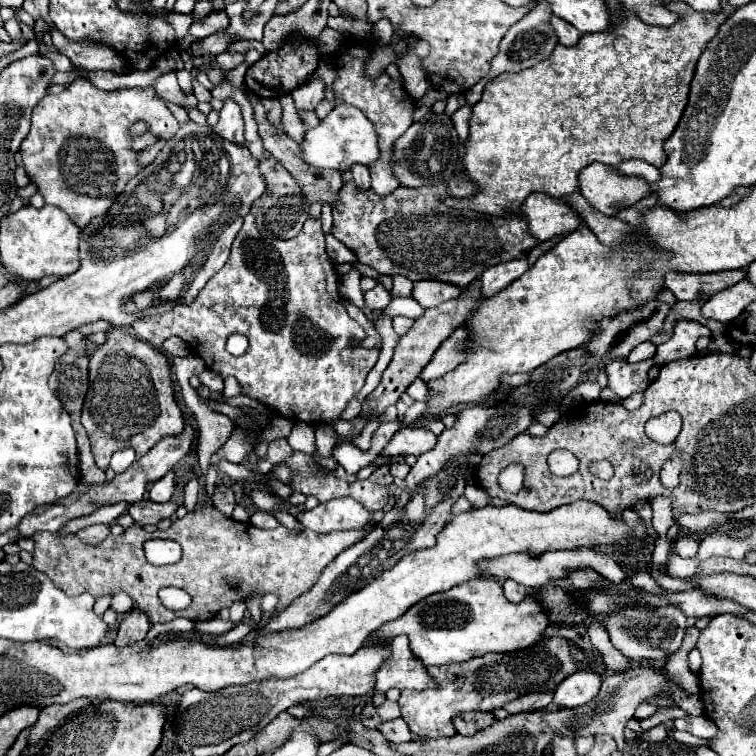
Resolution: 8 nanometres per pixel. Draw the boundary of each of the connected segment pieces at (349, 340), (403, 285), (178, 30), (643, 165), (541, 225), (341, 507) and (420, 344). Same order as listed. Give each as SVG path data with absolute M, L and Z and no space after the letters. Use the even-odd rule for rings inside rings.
M247 214L243 228L233 242L227 264L205 284L191 304L177 304L169 312L143 316L135 320L131 328L141 340L155 348L159 348L169 336L179 336L203 358L209 370L217 372L221 378L233 376L241 384L245 396L259 400L289 420L319 424L341 418L345 404L361 392L365 376L379 356L377 348L369 350L353 346L353 342L365 338L365 330L349 318L341 300L339 276L325 250L321 218L307 218L303 230L293 240L269 240L259 234L253 214ZM233 332L249 338L249 348L243 356L233 356L225 350L225 340Z
M391 276L391 278L393 278L391 298L397 294L403 294L403 296L409 296L411 294L411 280L407 280L405 276Z
M172 12L168 15L162 16L162 18L168 22L174 29L176 35L176 45L178 41L183 38L189 31L191 24L193 23L193 16L190 14L180 14Z
M623 160L615 168L623 176L639 176L647 182L657 182L659 180L659 170L653 164L647 164L647 162L641 162L641 160Z
M533 192L521 206L521 216L529 224L529 232L545 242L557 234L569 234L577 230L581 218L567 206L541 192Z
M335 498L331 502L319 504L309 512L299 512L295 518L309 530L327 534L333 530L363 530L371 526L371 510L363 508L357 500Z
M473 282L471 286L467 286L467 290L463 290L463 294L455 300L449 300L445 304L439 304L435 308L429 308L425 310L425 314L421 318L415 320L415 324L411 326L411 330L401 336L397 348L395 348L395 354L393 354L393 360L391 364L387 366L387 370L383 372L383 378L381 378L381 384L375 388L375 392L371 392L371 402L369 402L369 418L377 418L381 412L385 412L387 406L393 406L397 404L397 400L401 398L401 394L407 390L407 386L419 376L419 372L425 368L427 360L431 360L435 348L439 348L439 344L461 324L465 324L467 320L467 312L469 308L473 306L473 300L477 300L481 296L479 292L479 284Z

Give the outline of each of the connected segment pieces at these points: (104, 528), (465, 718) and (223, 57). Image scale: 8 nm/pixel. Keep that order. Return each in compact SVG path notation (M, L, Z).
M94 524L77 532L77 536L88 544L98 544L110 534L107 524Z
M465 712L461 716L455 718L455 730L461 736L475 736L475 732L491 726L495 722L493 714L485 714L485 712Z
M223 52L223 54L219 54L219 56L215 58L215 66L217 66L223 74L231 72L231 70L237 68L241 62L243 62L243 54L227 54L227 52Z

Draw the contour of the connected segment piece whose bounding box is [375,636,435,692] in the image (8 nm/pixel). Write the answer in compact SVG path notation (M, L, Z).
M397 636L389 644L389 656L383 660L383 664L375 672L375 690L387 692L389 688L399 688L399 690L425 690L435 686L435 682L427 676L425 666L421 660L413 656L409 650L409 640L407 636Z

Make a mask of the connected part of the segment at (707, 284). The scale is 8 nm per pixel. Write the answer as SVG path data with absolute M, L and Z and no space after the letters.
M745 270L733 272L719 272L719 274L681 274L681 272L667 272L665 274L665 288L669 288L677 300L697 300L701 296L711 298L721 288L733 286L743 280L747 274Z

